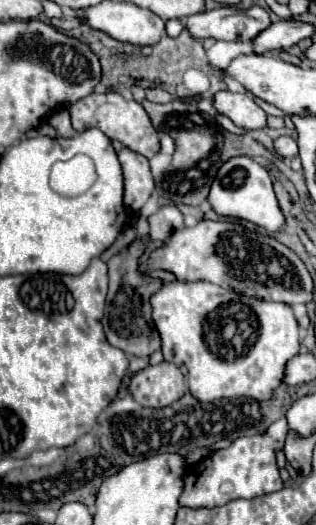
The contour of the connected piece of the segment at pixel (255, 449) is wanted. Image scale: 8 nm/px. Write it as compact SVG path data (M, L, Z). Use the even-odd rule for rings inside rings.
M286 417L274 421L264 435L238 437L230 447L214 451L212 457L194 465L184 477L184 491L180 495L180 507L218 507L226 505L234 499L254 499L266 493L280 491L284 487L278 465L276 451L284 447L284 439L288 433Z

